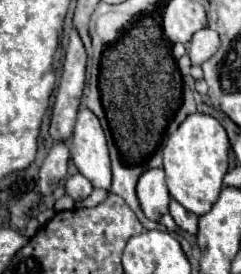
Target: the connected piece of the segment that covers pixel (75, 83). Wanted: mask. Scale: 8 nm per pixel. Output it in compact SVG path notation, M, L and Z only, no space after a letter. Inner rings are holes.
M76 28L70 32L70 44L66 50L64 66L62 66L62 78L54 100L52 110L52 124L50 124L50 136L54 140L68 140L74 130L80 98L86 84L86 48L82 44L82 38Z

